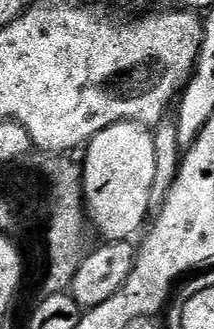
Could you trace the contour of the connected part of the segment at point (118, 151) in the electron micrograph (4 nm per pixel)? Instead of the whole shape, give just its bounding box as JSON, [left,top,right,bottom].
[81,122,156,242]

